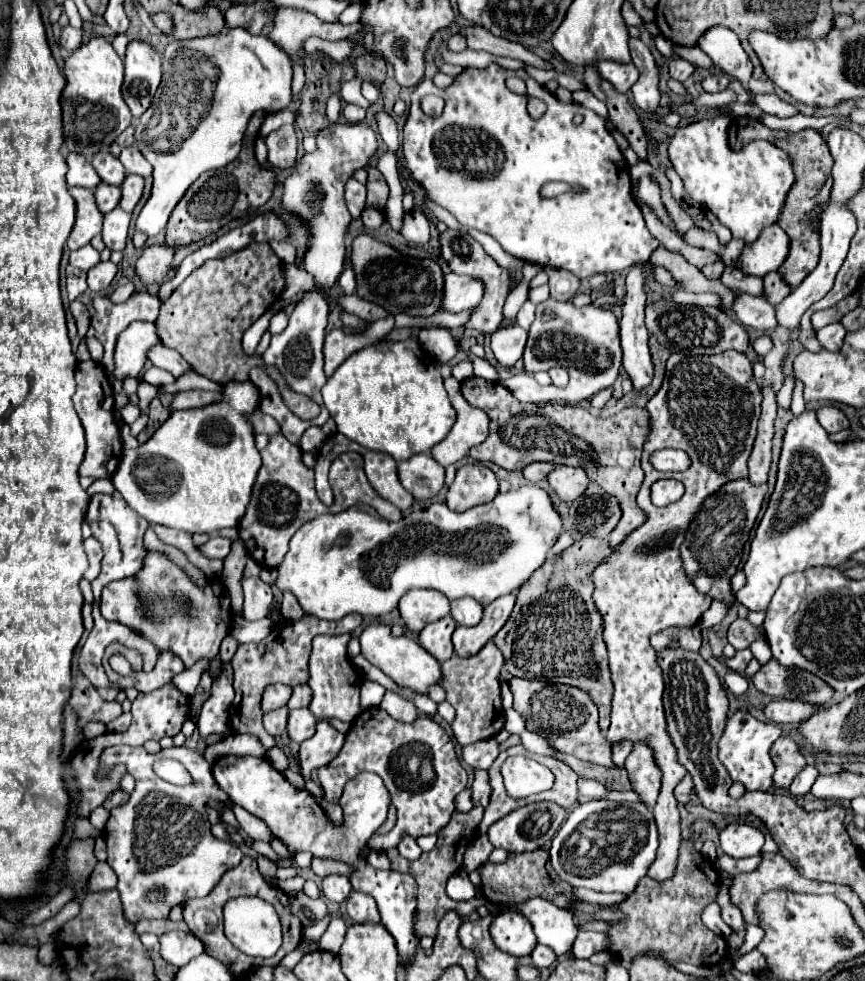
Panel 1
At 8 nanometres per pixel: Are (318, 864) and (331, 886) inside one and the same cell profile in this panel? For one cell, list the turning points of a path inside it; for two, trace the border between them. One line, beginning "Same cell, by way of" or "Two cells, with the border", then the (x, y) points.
Two cells, with the border (319, 879), (322, 879), (323, 877), (326, 877), (330, 874), (341, 874), (345, 875), (345, 877), (350, 878)

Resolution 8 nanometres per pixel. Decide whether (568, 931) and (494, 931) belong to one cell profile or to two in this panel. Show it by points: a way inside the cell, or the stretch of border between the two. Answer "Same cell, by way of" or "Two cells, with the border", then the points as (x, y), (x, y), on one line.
Two cells, with the border (516, 907), (519, 911), (522, 911), (527, 916), (527, 919), (529, 919), (529, 921), (531, 922), (535, 935), (537, 936), (538, 944)

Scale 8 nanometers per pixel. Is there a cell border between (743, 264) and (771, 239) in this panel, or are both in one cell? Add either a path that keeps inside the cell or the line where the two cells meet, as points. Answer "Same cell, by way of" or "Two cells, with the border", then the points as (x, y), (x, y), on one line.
Same cell, by way of (760, 256)

